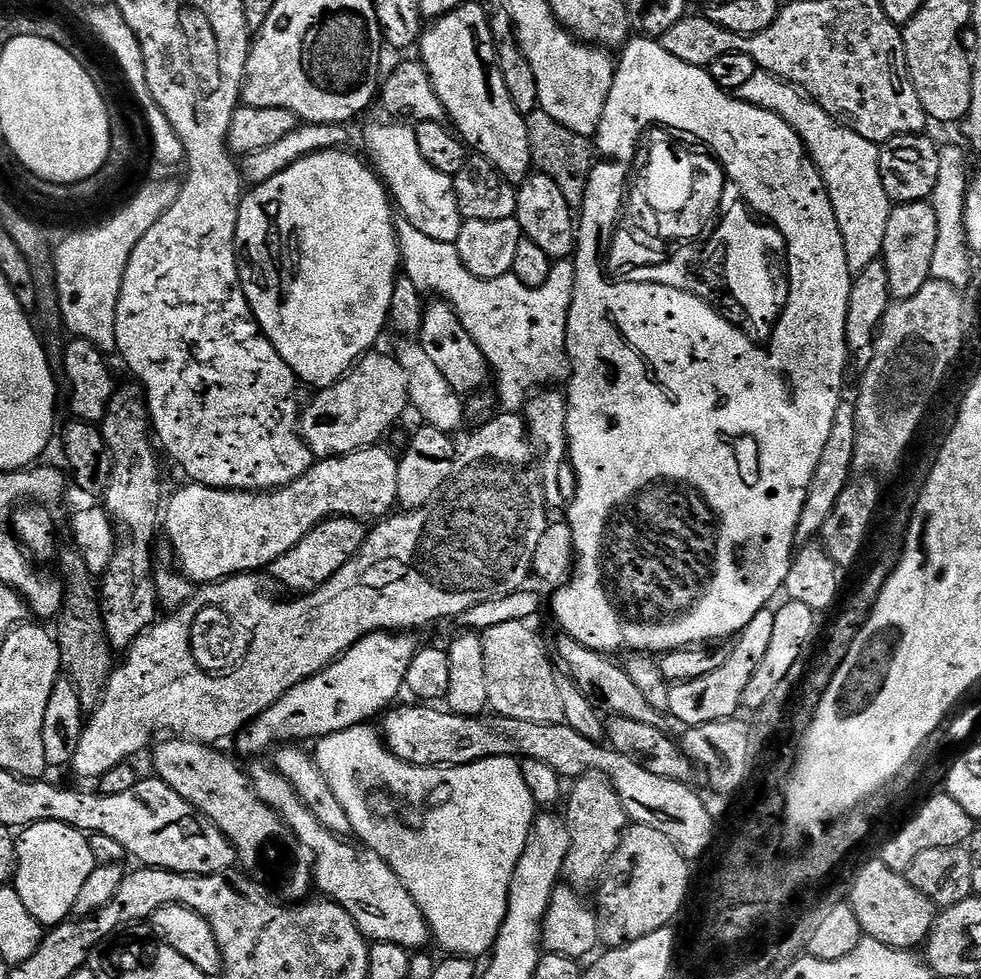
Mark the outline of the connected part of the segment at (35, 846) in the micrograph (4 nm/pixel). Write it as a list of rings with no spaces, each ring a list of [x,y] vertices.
[[[38,822],[19,833],[16,841],[14,887],[26,910],[45,926],[63,924],[74,913],[74,902],[86,878],[97,867],[88,836],[62,822]]]

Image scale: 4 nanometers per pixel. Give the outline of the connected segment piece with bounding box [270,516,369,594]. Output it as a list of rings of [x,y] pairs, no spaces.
[[[332,516],[329,520],[322,521],[298,546],[286,550],[282,558],[278,558],[270,565],[270,573],[280,584],[285,584],[292,594],[307,594],[314,589],[322,587],[350,558],[358,554],[364,545],[364,539],[369,534],[365,521],[355,520],[353,516]]]

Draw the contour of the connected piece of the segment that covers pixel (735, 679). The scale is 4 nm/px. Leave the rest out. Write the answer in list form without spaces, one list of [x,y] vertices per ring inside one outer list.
[[[771,607],[754,614],[754,618],[744,627],[743,632],[735,637],[736,645],[730,648],[728,660],[722,666],[718,666],[714,674],[673,683],[668,689],[670,702],[667,715],[673,716],[678,723],[688,728],[733,719],[739,713],[736,711],[741,711],[742,694],[746,694],[746,686],[750,686],[754,670],[758,670],[762,658],[766,658],[766,646],[770,646],[770,634],[774,630],[775,617],[775,611]]]

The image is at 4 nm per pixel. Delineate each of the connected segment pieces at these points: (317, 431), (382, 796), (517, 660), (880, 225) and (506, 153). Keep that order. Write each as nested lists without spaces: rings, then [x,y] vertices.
[[[381,350],[367,352],[356,361],[348,375],[337,384],[321,388],[312,396],[309,408],[303,409],[298,420],[298,431],[304,437],[305,444],[312,451],[313,457],[345,456],[363,448],[370,448],[381,443],[380,436],[387,434],[396,419],[405,411],[409,411],[408,387],[406,386],[406,370],[397,362],[395,355],[388,356]]]
[[[359,724],[357,728],[350,730],[342,730],[335,732],[329,736],[322,736],[314,744],[314,755],[318,766],[322,770],[322,774],[326,778],[326,782],[330,782],[330,790],[334,790],[334,798],[338,798],[338,803],[342,805],[342,810],[346,810],[346,818],[350,818],[350,826],[354,833],[355,839],[359,841],[363,847],[370,849],[374,854],[378,854],[378,858],[382,858],[386,862],[386,866],[390,866],[390,870],[394,870],[394,874],[398,874],[398,878],[402,878],[402,886],[406,886],[406,890],[410,890],[410,898],[414,898],[414,902],[422,910],[424,921],[428,923],[428,931],[434,944],[444,951],[444,954],[451,954],[454,956],[466,956],[469,958],[481,958],[480,956],[487,957],[491,953],[492,947],[496,945],[498,938],[498,930],[502,926],[502,922],[506,918],[506,906],[508,905],[508,895],[510,894],[510,882],[514,870],[518,866],[518,858],[522,858],[522,850],[526,850],[526,838],[530,838],[530,830],[532,824],[538,815],[538,805],[536,799],[530,794],[530,786],[526,786],[526,778],[522,778],[522,770],[520,769],[521,761],[514,756],[491,756],[490,758],[482,758],[478,762],[470,762],[466,766],[454,766],[453,768],[419,768],[413,764],[402,762],[395,756],[391,750],[384,744],[381,733],[372,729],[368,724]]]
[[[515,620],[483,629],[480,641],[486,660],[488,706],[495,715],[518,718],[522,722],[562,724],[564,715],[558,695],[558,673],[552,669],[554,660],[530,625]]]
[[[757,70],[743,86],[738,86],[734,95],[742,102],[778,114],[778,118],[802,138],[804,149],[822,174],[822,182],[830,194],[834,218],[838,218],[838,230],[842,230],[842,242],[846,246],[846,262],[852,273],[866,270],[870,262],[881,259],[886,222],[890,222],[894,205],[886,194],[886,186],[882,186],[878,145],[830,118],[822,106],[805,96],[796,85],[769,72]]]
[[[465,2],[450,14],[435,17],[429,24],[432,25],[429,28],[427,25],[420,33],[418,60],[428,71],[428,77],[432,80],[434,90],[444,107],[445,117],[475,155],[485,156],[512,184],[523,184],[534,172],[530,138],[526,134],[526,117],[518,111],[514,102],[510,102],[506,82],[502,82],[502,70],[498,66],[494,38],[483,3]]]

